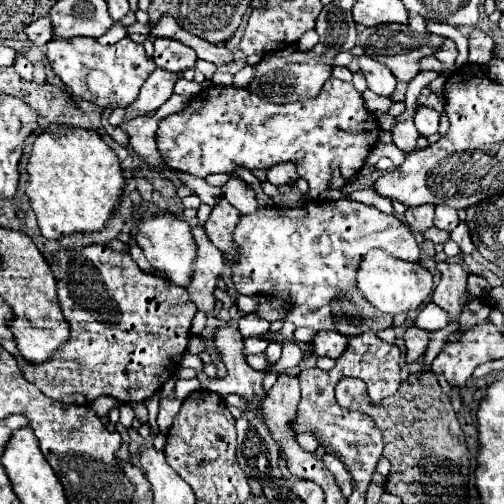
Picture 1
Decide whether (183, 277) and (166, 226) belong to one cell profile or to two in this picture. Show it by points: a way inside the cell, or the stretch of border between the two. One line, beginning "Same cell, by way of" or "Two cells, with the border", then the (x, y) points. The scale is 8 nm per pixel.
Same cell, by way of (161, 249)

